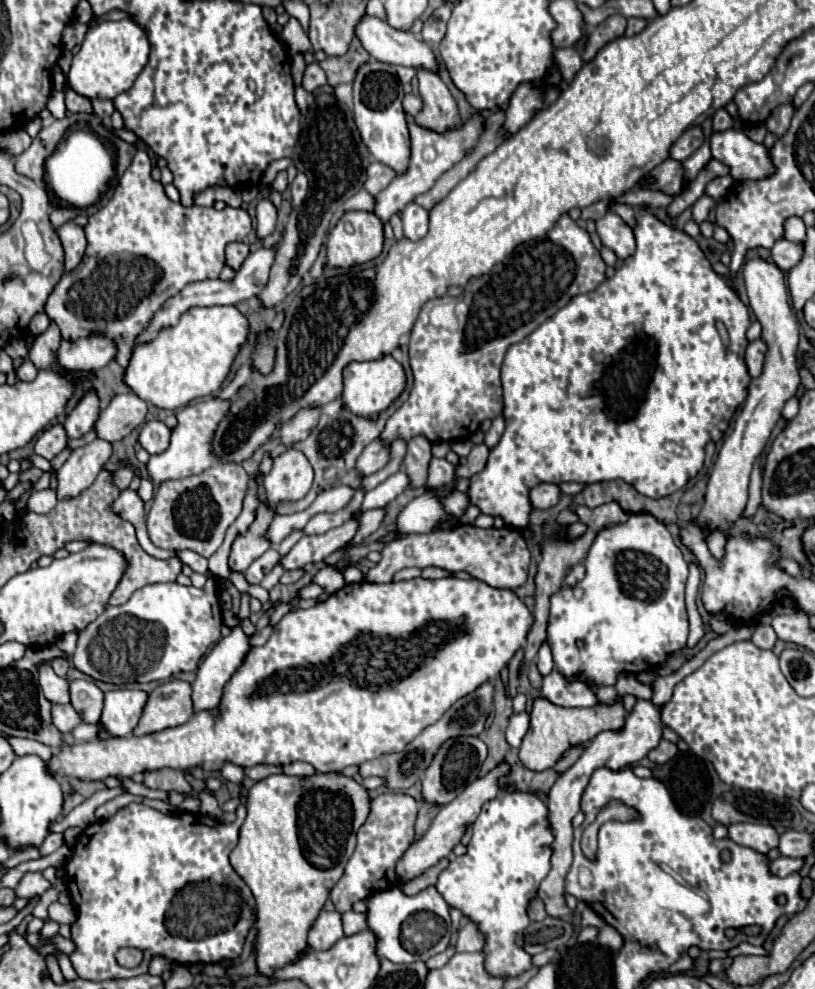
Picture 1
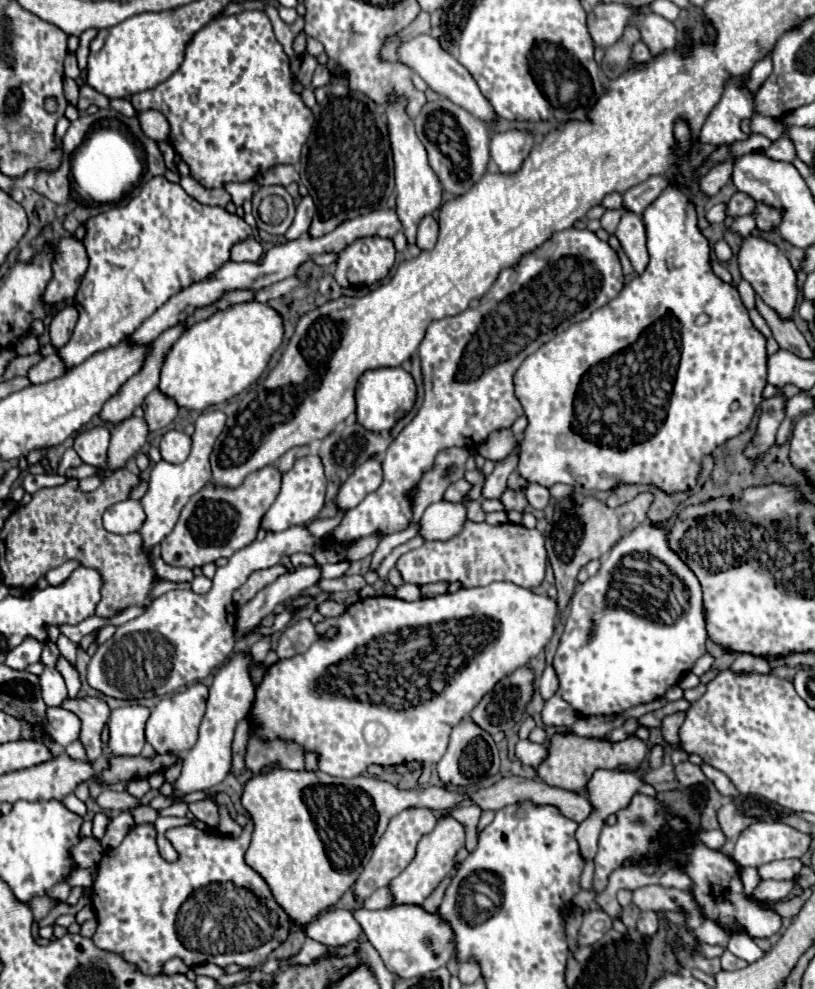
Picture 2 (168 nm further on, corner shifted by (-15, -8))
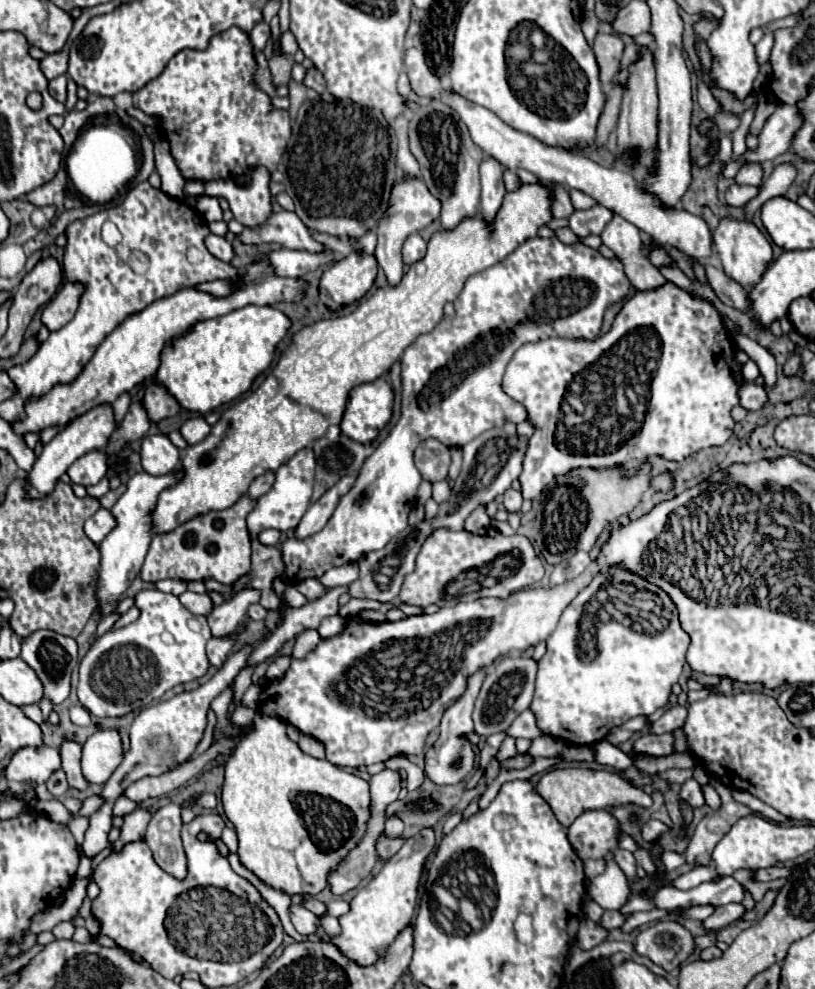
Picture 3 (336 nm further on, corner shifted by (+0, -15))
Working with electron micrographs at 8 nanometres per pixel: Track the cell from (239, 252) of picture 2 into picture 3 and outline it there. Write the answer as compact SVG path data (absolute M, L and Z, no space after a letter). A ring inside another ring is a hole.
M209 233L207 239L205 239L205 245L207 245L207 249L209 249L217 259L221 259L221 261L225 261L225 263L229 263L229 261L233 259L233 247L231 247L231 243L229 243L225 237L219 237L219 235Z

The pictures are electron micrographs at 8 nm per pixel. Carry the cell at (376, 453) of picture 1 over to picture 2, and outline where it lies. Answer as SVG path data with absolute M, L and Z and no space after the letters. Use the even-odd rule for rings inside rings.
M370 458L366 460L360 468L356 468L356 472L342 484L336 502L342 510L350 510L356 504L360 504L360 500L364 500L366 494L376 492L380 488L384 480L382 474L382 464L378 458Z

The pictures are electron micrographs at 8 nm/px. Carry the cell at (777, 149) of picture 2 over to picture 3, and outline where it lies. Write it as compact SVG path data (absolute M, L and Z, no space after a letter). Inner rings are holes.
M747 163L745 167L741 167L741 171L735 177L735 183L739 185L761 185L761 177L763 177L763 169L757 163Z

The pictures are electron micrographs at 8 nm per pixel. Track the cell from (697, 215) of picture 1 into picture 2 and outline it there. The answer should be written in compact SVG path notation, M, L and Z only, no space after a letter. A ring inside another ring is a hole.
M736 192L736 194L730 198L730 202L726 204L726 214L728 214L728 218L744 216L744 214L750 214L754 206L756 206L756 202L754 202L748 194Z

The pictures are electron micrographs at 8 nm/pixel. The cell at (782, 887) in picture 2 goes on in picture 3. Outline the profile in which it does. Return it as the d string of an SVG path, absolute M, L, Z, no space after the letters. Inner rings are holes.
M729 903L725 907L717 907L713 915L709 915L703 921L703 929L705 931L717 931L727 927L729 923L733 923L735 919L739 919L745 913L745 907L741 903Z

